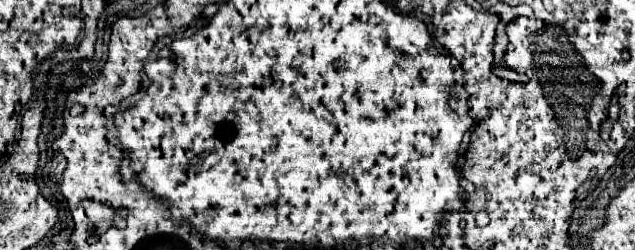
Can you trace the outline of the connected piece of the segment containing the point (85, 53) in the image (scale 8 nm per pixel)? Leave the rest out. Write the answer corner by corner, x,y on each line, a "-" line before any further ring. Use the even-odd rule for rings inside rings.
86,35
77,45
78,59
92,59
95,52
96,35

